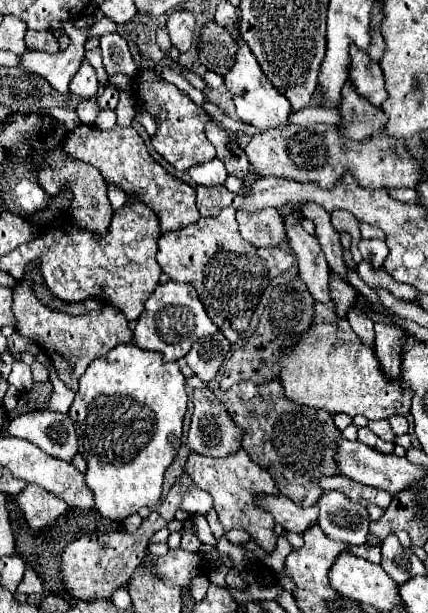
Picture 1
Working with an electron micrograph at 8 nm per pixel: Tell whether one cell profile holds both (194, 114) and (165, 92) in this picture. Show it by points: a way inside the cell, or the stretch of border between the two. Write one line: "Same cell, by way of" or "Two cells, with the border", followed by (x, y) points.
Same cell, by way of (190, 114), (172, 92)

